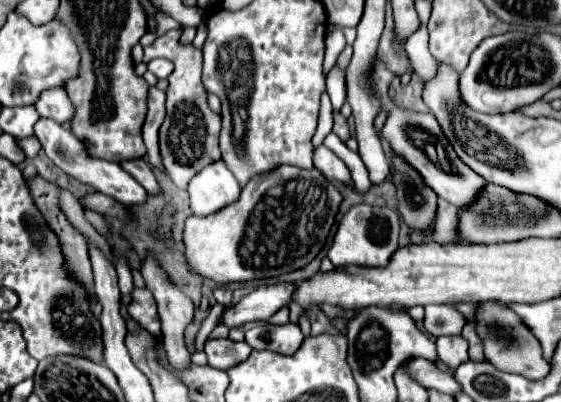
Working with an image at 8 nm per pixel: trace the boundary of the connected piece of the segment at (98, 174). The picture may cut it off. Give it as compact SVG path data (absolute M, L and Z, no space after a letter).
M39 118L37 124L35 124L35 134L41 142L41 148L45 150L47 158L59 168L63 170L65 174L73 176L75 180L87 184L89 188L93 188L95 192L101 192L105 196L111 196L115 198L117 202L121 204L143 204L147 200L147 192L145 188L133 178L129 176L119 164L115 162L107 162L107 160L101 160L101 158L93 158L87 154L85 146L81 144L81 140L77 140L73 136L73 132L69 130L69 126L63 126L63 124L57 124L49 118Z

